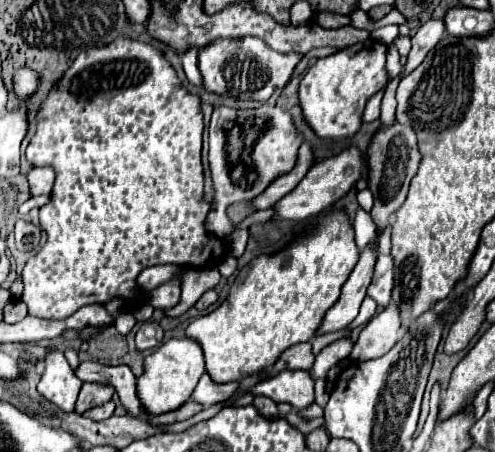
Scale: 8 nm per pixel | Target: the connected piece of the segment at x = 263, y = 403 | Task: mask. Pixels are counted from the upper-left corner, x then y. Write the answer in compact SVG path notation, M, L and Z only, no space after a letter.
M262 395L257 396L254 398L253 404L260 414L266 418L274 419L280 417L277 404L268 397Z

